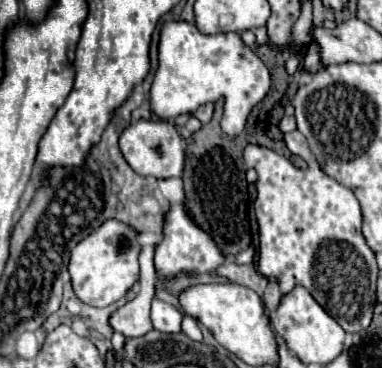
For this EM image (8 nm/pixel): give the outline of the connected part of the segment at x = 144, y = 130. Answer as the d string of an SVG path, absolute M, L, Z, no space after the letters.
M138 121L136 125L128 125L120 135L120 151L128 165L142 177L156 177L156 179L168 179L168 177L180 177L184 169L184 141L178 135L176 127L166 121Z

